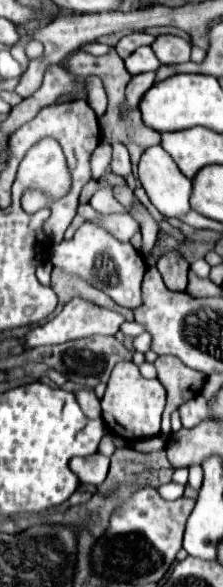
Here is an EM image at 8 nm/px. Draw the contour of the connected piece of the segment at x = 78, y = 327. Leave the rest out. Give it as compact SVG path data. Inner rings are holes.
M72 298L58 316L54 316L52 320L48 320L42 326L34 326L26 332L24 342L28 348L38 348L38 346L52 346L52 344L62 344L62 342L70 342L70 340L78 340L78 338L88 338L88 336L96 336L96 334L104 334L104 336L114 336L120 328L120 324L124 322L124 316L108 310L108 308L100 308L88 300L82 298Z

